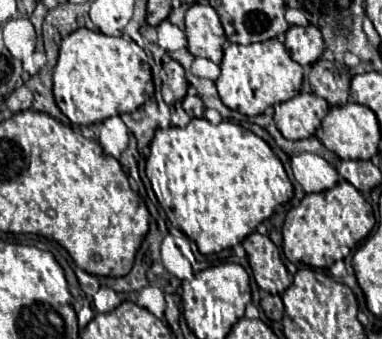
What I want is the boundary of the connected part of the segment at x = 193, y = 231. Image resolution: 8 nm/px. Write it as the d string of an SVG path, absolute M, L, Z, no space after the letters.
M192 119L184 129L158 129L150 144L145 171L167 219L174 227L180 227L204 255L220 253L222 249L232 249L242 243L258 223L268 219L278 205L286 203L294 195L284 167L268 143L232 121L212 125L206 119Z

